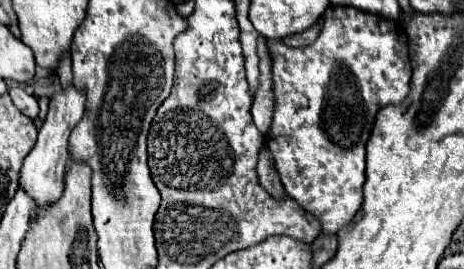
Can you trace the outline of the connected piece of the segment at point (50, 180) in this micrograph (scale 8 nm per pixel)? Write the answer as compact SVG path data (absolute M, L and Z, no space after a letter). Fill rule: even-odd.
M70 84L68 88L62 88L60 92L56 92L50 98L50 110L38 132L38 142L32 148L32 152L26 156L22 172L20 172L20 186L36 200L38 208L48 206L62 196L66 162L70 160L68 136L70 136L72 128L80 122L80 118L84 116L84 102L86 102L84 90L76 88L74 84Z

